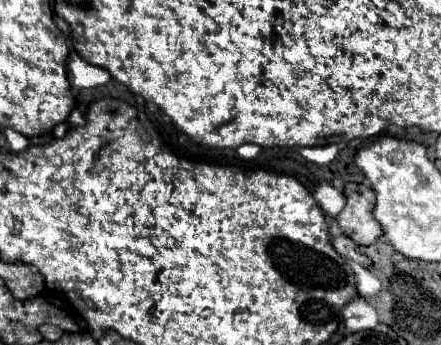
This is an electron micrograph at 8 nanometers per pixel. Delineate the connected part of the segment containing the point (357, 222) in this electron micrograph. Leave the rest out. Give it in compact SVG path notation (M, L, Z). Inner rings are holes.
M347 183L345 197L347 205L337 215L337 221L347 231L347 237L363 247L377 243L383 237L383 231L373 215L375 191L361 183Z

